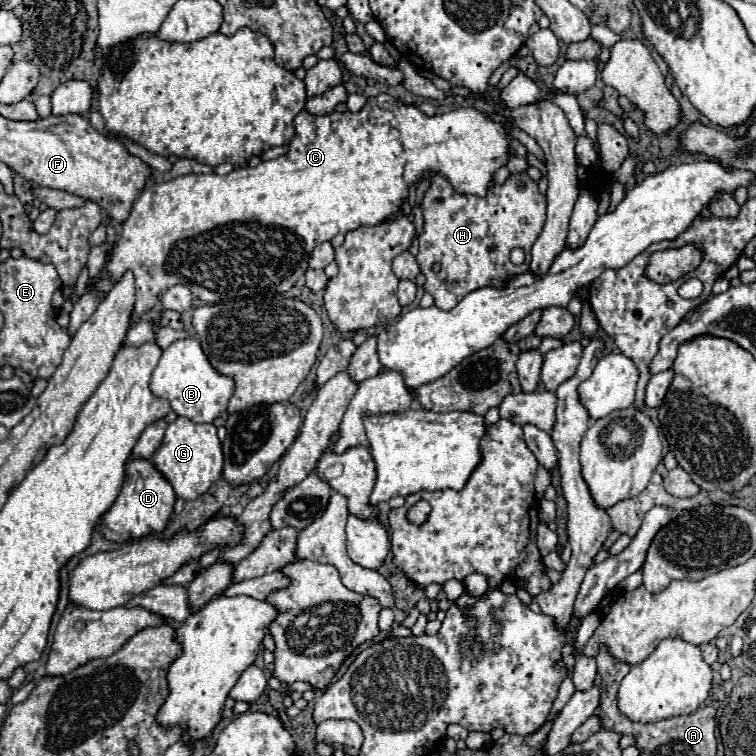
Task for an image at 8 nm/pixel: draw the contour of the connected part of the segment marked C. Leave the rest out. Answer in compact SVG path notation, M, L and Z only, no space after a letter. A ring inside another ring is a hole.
M377 95L377 97L369 97L369 103L359 111L359 113L337 113L333 111L331 115L311 115L307 111L301 111L295 117L295 137L289 145L287 155L281 155L273 161L263 161L257 167L237 167L233 169L229 175L183 175L177 177L173 181L167 183L149 183L143 193L135 199L135 205L131 207L131 213L127 217L127 221L123 221L121 233L111 249L109 261L105 263L105 273L111 273L111 285L117 285L123 277L125 271L133 271L135 275L135 305L133 305L133 323L141 319L143 313L147 313L147 309L155 309L161 301L161 293L167 291L171 285L185 285L191 289L191 293L201 299L203 303L219 303L219 301L227 301L227 299L235 299L235 297L247 297L247 295L257 295L257 293L267 293L267 291L275 291L275 293L285 293L289 291L295 281L307 271L307 261L311 257L311 251L317 243L321 241L329 241L331 237L335 237L337 233L347 233L353 231L361 225L377 225L381 221L385 221L387 217L391 217L395 211L401 209L401 199L407 197L407 189L411 183L417 183L423 173L427 171L435 171L441 173L449 179L449 183L459 191L459 193L471 193L471 195L479 195L483 197L491 179L493 179L493 171L501 165L507 163L509 157L509 133L505 131L505 123L511 123L507 117L497 115L497 113L479 113L477 109L455 109L443 115L433 115L427 117L423 115L417 107L407 107L401 101L397 101L391 95Z

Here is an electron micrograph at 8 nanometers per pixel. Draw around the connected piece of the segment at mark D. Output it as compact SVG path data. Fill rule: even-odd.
M131 459L125 469L125 483L111 505L111 509L101 517L101 529L103 535L111 541L123 543L131 539L139 539L151 533L161 533L173 513L175 505L175 491L171 483L155 469L155 465L149 459Z

